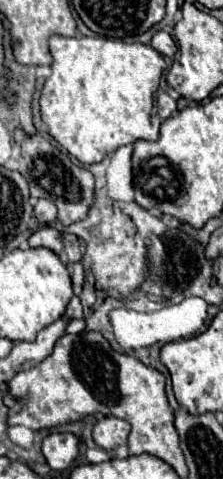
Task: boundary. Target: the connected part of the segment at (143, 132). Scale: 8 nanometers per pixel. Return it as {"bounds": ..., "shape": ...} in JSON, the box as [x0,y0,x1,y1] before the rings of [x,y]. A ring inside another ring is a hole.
{"bounds":[40,35,166,163],"shape":[[[100,35],[76,37],[50,37],[50,53],[54,57],[52,75],[46,79],[40,95],[42,121],[48,133],[68,149],[80,163],[100,163],[108,153],[122,145],[130,145],[138,139],[156,141],[158,133],[152,129],[150,113],[154,107],[154,95],[159,89],[162,71],[166,67],[164,59],[149,44],[126,42],[122,39]]]}

